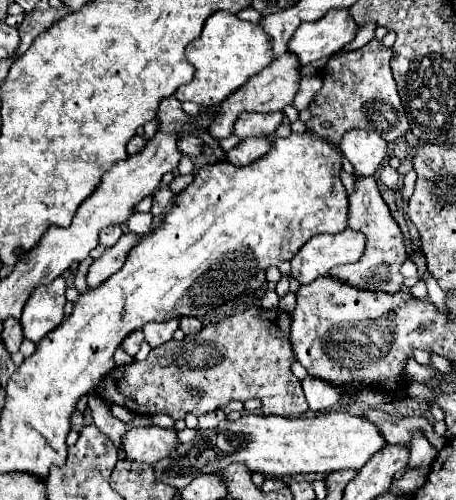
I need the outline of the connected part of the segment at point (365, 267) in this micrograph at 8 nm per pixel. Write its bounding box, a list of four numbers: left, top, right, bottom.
[331,176,407,294]

